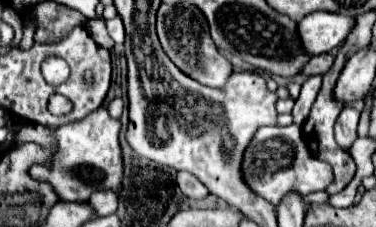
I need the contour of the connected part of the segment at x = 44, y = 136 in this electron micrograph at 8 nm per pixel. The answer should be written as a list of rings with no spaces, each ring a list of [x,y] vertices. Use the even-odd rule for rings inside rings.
[[[98,108],[90,112],[86,118],[78,122],[70,122],[60,126],[56,132],[50,132],[40,124],[26,124],[18,132],[20,142],[38,142],[42,146],[48,146],[52,142],[58,142],[58,148],[54,152],[54,166],[32,166],[32,178],[46,178],[66,202],[86,202],[94,190],[114,190],[120,192],[122,186],[122,152],[118,144],[120,134],[120,122],[110,118],[106,108]]]

